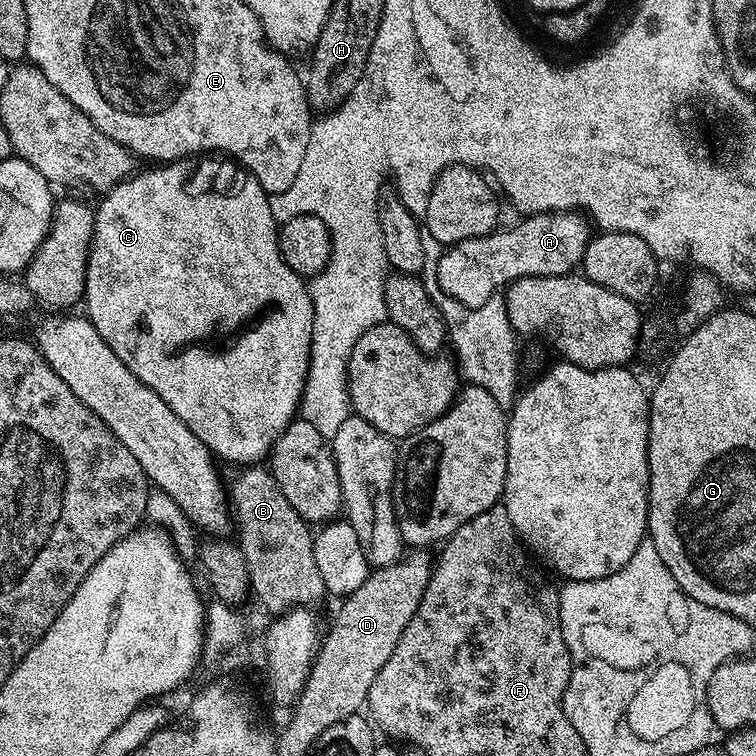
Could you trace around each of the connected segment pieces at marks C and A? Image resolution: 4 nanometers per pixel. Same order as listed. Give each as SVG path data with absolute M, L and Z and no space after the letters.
M200 154L195 158L185 158L161 163L159 166L148 166L145 172L135 174L107 189L95 205L94 230L92 245L88 251L86 266L86 286L84 287L83 307L91 324L102 334L102 338L126 362L133 374L186 426L204 445L213 457L221 461L229 460L232 466L256 466L260 460L271 453L276 439L282 435L288 425L297 419L300 406L300 395L308 373L308 359L312 345L312 294L305 277L299 276L286 262L280 253L278 239L278 221L270 210L270 196L262 190L258 178L250 174L247 168L237 164L231 158L217 158L212 154Z
M579 211L537 212L523 217L521 224L513 228L497 230L488 236L466 238L462 242L445 247L436 262L440 289L462 306L477 308L489 303L497 295L496 288L503 289L512 281L523 276L567 276L575 273L583 265L586 246L590 239L590 220Z

